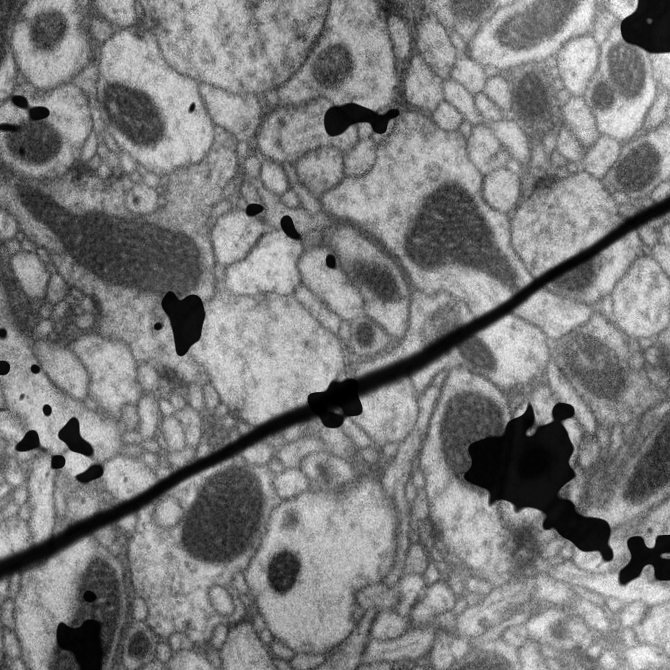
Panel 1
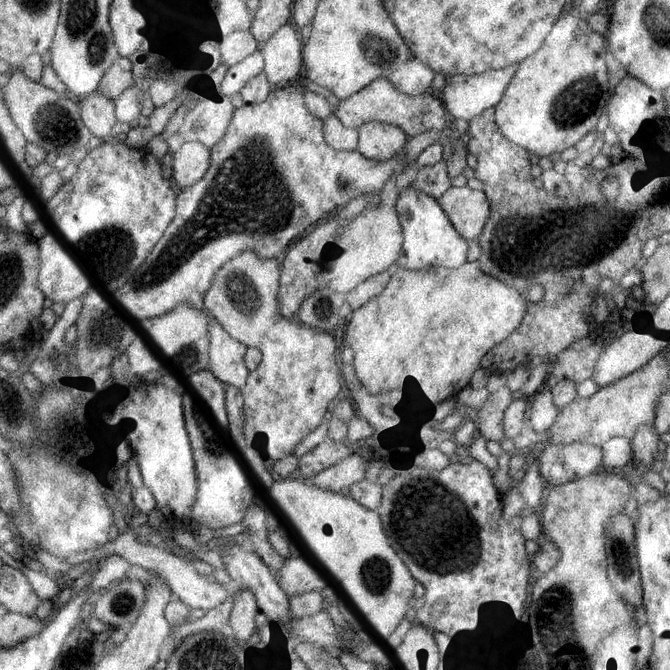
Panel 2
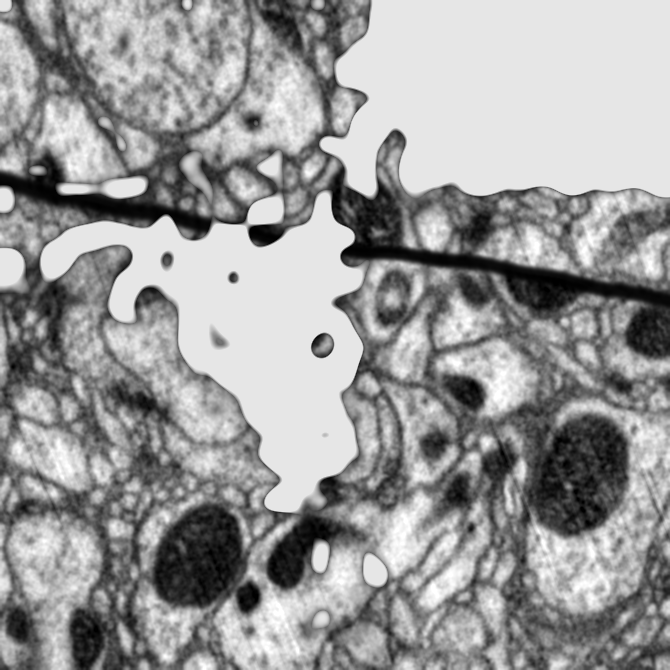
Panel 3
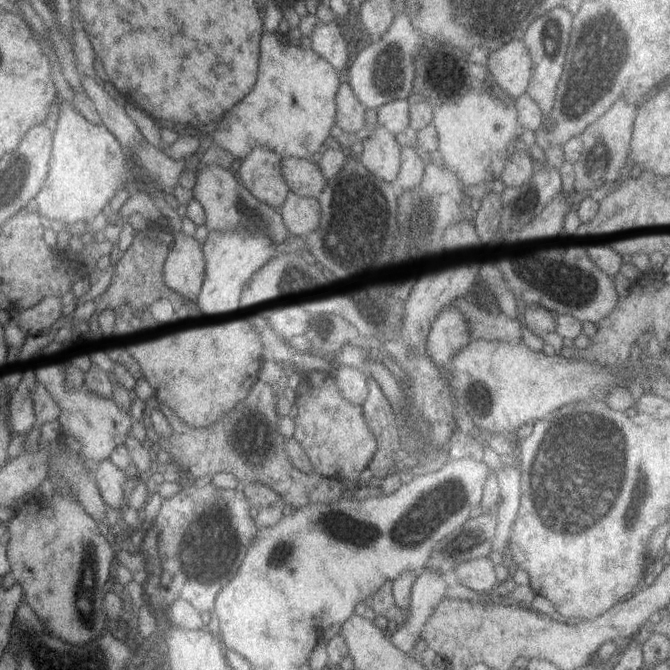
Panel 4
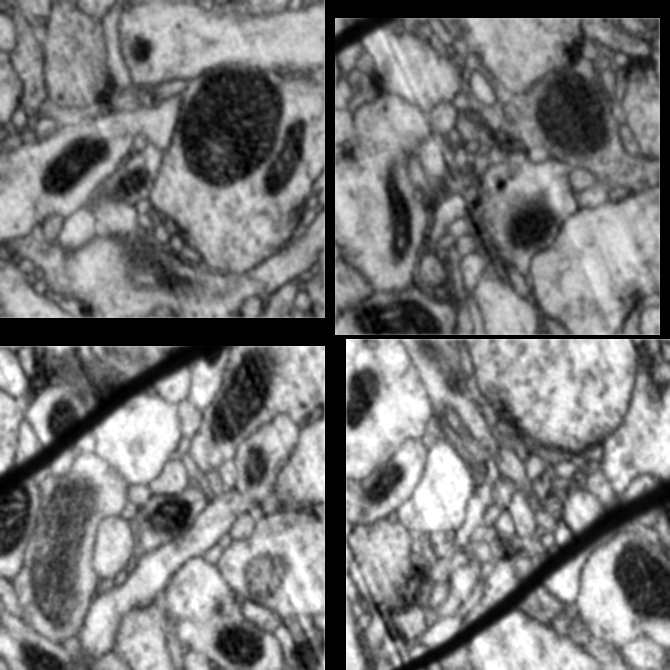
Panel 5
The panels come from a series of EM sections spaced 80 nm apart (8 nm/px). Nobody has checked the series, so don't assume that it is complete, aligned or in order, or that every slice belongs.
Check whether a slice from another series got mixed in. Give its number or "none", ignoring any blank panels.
none

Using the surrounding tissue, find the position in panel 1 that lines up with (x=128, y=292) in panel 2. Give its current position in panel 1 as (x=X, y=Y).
(x=545, y=298)

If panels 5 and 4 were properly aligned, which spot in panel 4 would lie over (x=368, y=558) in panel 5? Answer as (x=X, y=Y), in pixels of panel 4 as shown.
(x=7, y=253)

